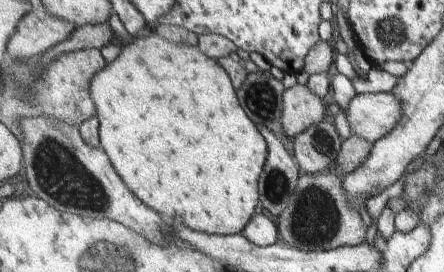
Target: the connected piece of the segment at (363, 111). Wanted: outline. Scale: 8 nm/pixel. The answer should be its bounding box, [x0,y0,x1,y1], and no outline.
[343,92,403,143]

